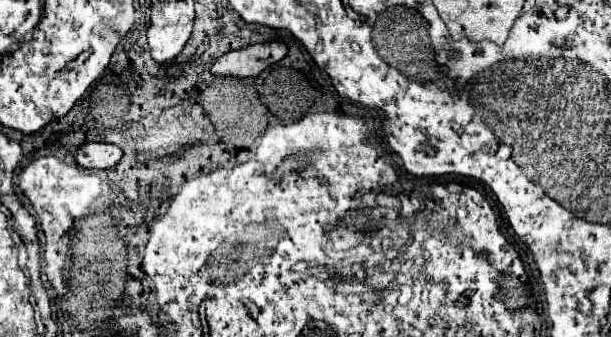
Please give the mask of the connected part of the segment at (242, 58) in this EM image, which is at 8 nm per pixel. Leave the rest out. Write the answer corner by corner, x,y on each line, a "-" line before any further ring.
263,42
251,44
241,50
223,54
213,66
211,72
217,76
259,76
271,64
277,64
287,56
287,46
283,42

